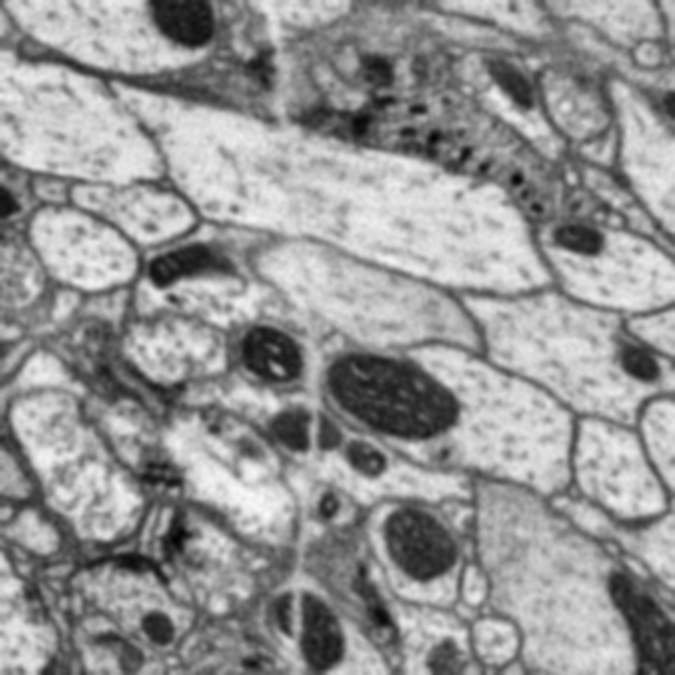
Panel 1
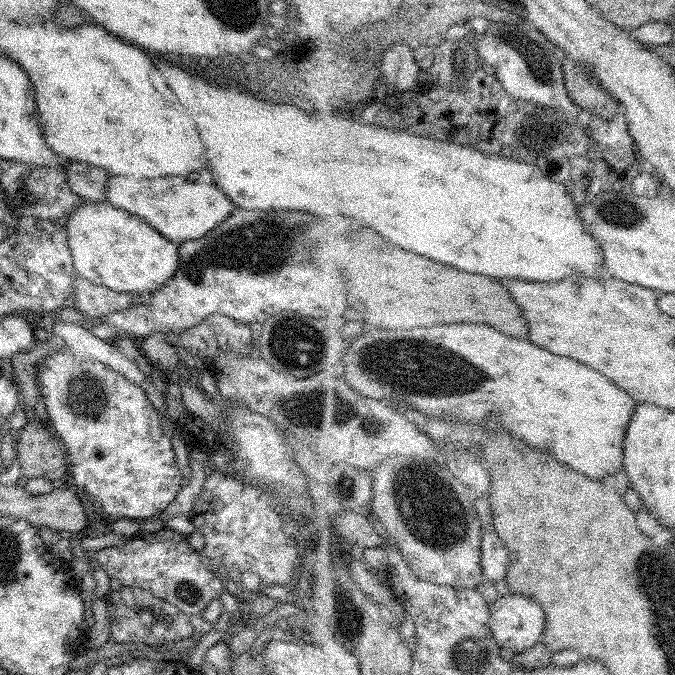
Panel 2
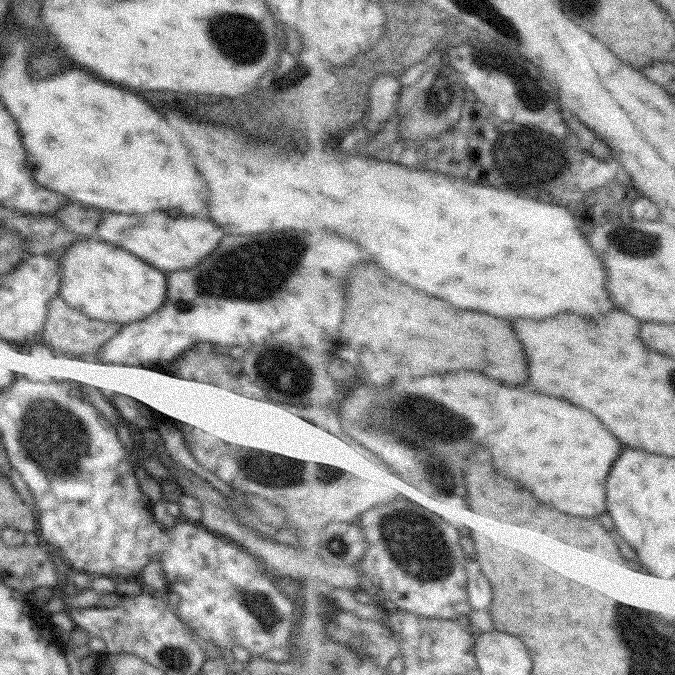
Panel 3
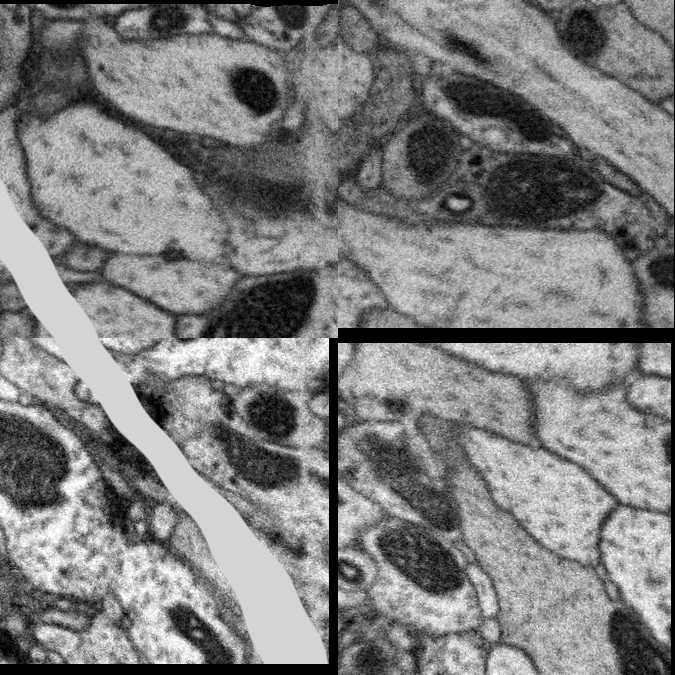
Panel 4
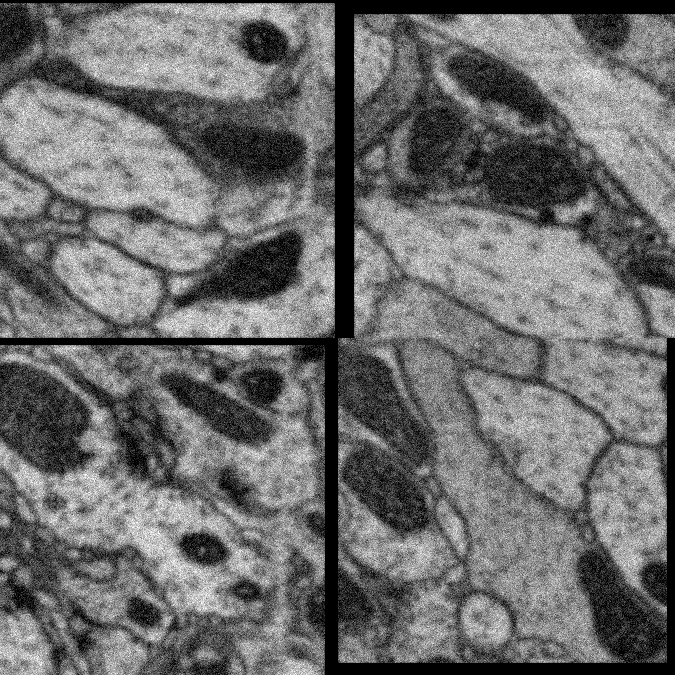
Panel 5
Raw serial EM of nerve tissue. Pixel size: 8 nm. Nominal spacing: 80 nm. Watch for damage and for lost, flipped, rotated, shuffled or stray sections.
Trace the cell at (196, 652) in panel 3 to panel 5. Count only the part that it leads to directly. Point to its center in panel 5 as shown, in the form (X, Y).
(127, 599)

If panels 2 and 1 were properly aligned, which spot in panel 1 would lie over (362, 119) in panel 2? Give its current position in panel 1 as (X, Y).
(320, 132)

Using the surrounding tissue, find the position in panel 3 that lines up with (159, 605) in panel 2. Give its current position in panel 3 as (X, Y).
(146, 672)

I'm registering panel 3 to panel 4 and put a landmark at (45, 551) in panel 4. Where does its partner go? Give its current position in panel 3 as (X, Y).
(81, 531)

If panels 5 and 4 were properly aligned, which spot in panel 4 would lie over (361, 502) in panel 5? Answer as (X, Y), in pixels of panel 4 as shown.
(392, 565)

